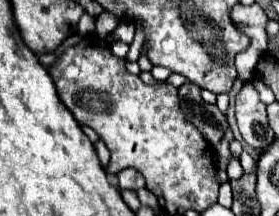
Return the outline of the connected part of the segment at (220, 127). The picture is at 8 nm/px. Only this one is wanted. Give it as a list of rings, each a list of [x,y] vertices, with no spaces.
[[[192,83],[182,85],[178,89],[178,101],[180,101],[180,109],[184,111],[186,119],[194,127],[198,127],[198,131],[204,135],[204,139],[210,145],[216,145],[220,137],[224,135],[224,129],[228,127],[226,115],[220,113],[216,105],[204,103],[200,97],[200,89]]]

